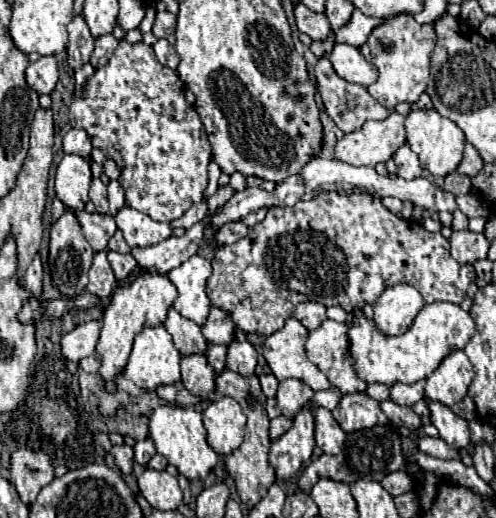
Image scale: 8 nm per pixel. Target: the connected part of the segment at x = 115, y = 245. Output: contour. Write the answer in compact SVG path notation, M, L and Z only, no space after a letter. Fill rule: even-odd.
M117 231L117 233L109 239L107 249L109 249L109 251L119 251L119 253L129 253L129 251L131 251L131 247L125 243L125 239L123 239L123 233L121 233L121 231Z

